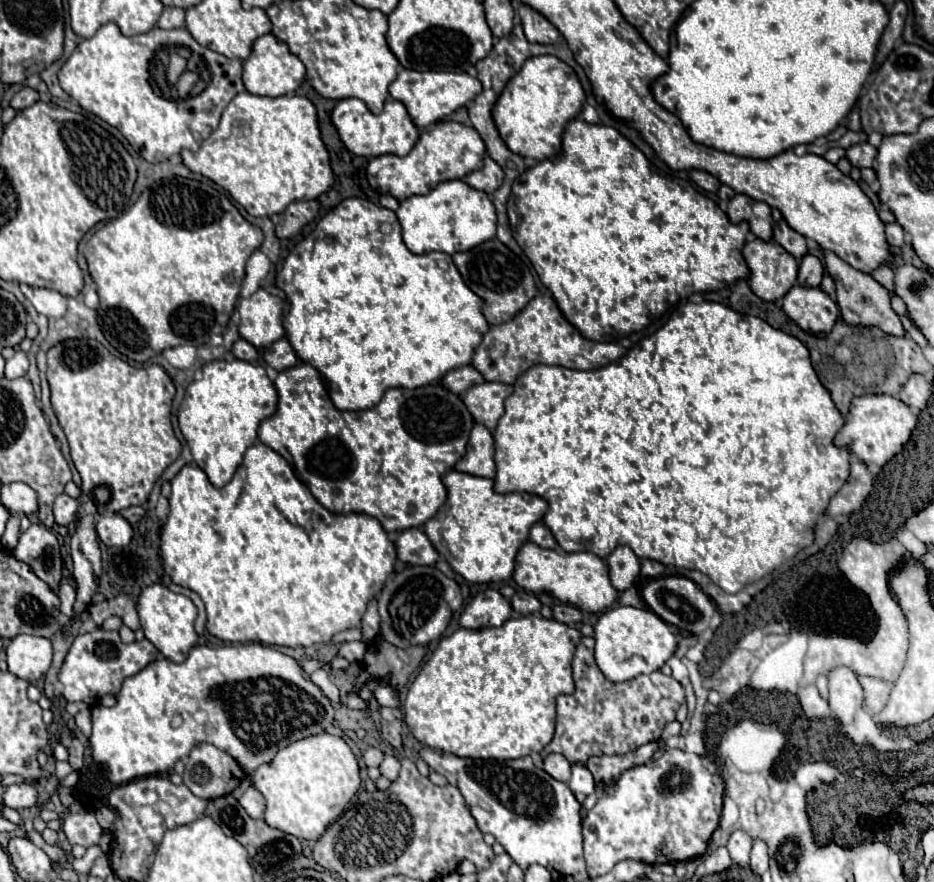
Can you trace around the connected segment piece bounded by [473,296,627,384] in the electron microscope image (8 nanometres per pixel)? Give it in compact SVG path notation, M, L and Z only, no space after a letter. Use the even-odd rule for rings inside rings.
M535 296L513 320L503 322L499 326L491 326L473 356L473 366L485 376L485 380L513 384L519 374L537 364L555 364L573 370L595 370L623 358L625 352L627 350L617 342L601 344L583 338L579 330L571 322L567 322L553 296Z

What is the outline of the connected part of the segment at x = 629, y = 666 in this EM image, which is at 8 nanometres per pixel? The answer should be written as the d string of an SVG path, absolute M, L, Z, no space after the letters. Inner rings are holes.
M615 606L609 612L603 612L595 624L595 660L611 682L625 682L641 674L651 674L659 670L675 650L677 636L671 632L669 624L651 610Z

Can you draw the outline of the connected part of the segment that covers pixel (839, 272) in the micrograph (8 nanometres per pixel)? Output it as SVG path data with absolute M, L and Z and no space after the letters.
M823 252L825 258L825 268L831 274L835 286L837 286L837 304L841 308L841 318L847 324L863 324L863 326L879 326L883 332L893 334L893 336L905 336L905 328L901 324L901 318L893 312L891 308L891 294L885 286L881 286L875 278L871 278L865 272L859 272L851 268L847 262L843 262L839 256L833 252Z

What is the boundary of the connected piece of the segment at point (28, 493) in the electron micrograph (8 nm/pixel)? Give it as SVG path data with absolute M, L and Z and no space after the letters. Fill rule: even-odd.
M23 482L3 484L1 504L7 506L11 512L21 512L21 514L29 516L29 514L37 512L37 494L33 488L29 488Z

